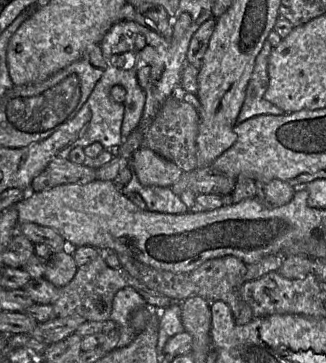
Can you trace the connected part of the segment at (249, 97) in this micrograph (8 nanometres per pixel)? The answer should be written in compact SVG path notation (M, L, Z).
M266 40L257 55L251 78L248 82L244 102L235 125L261 115L283 115L284 112L264 98L268 88L268 60L274 47Z

